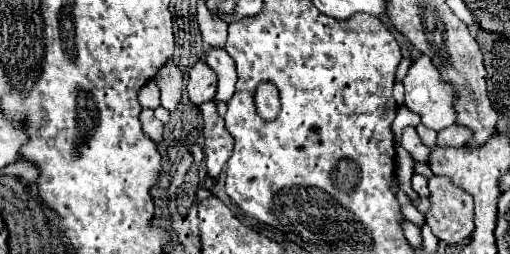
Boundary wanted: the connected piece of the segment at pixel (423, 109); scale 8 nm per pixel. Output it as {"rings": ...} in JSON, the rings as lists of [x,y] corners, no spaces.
{"rings":[[[420,56],[412,62],[406,78],[402,80],[406,88],[406,106],[420,114],[422,124],[432,130],[444,130],[456,122],[456,110],[454,110],[454,88],[440,80],[440,72],[434,68],[428,56]]]}

